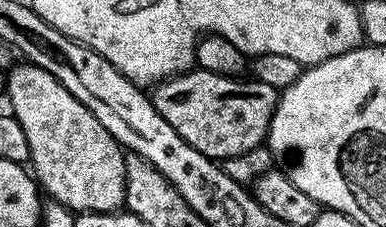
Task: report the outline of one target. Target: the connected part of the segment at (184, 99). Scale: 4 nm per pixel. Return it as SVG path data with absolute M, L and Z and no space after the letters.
M189 69L155 84L156 92L151 92L150 98L154 109L198 153L223 161L261 146L267 140L272 115L276 112L276 89L257 81L244 81L240 77Z

